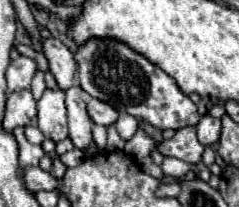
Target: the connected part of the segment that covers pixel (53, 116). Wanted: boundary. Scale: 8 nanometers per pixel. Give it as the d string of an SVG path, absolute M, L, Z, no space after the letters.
M46 88L38 100L38 128L42 134L54 142L60 142L68 136L66 126L66 96L62 90Z

